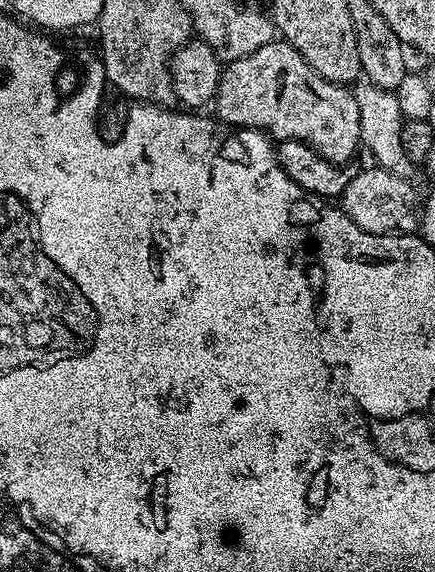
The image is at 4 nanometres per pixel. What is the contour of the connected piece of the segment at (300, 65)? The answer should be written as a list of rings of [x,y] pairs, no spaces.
[[[286,40],[270,42],[257,48],[257,52],[249,52],[249,56],[241,56],[226,63],[215,89],[214,106],[214,117],[228,127],[261,130],[275,140],[301,140],[313,147],[322,158],[336,164],[347,164],[343,162],[349,161],[355,149],[361,146],[361,111],[357,106],[354,89],[331,83],[319,75],[302,58],[301,52]]]

